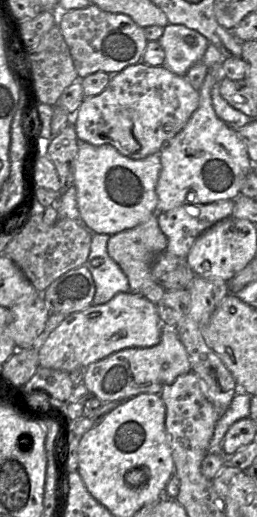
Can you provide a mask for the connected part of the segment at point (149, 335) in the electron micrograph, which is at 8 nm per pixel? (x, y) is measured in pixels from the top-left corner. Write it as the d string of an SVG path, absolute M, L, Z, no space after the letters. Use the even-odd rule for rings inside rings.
M120 292L105 304L92 304L66 316L55 330L37 344L39 366L70 373L126 348L155 346L161 340L163 327L156 304L141 293Z

